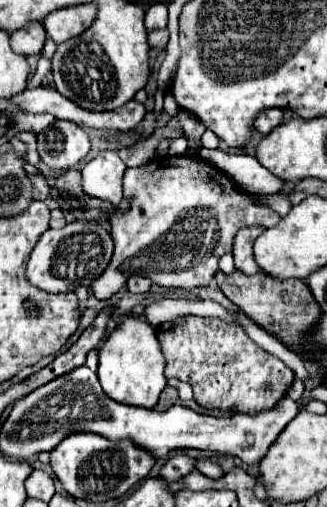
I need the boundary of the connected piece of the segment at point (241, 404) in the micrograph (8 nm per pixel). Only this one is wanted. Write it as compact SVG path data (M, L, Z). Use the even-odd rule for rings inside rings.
M186 315L162 323L158 327L158 341L166 357L166 377L192 385L194 401L206 409L254 415L272 409L294 381L294 371L278 357L260 349L234 319Z

